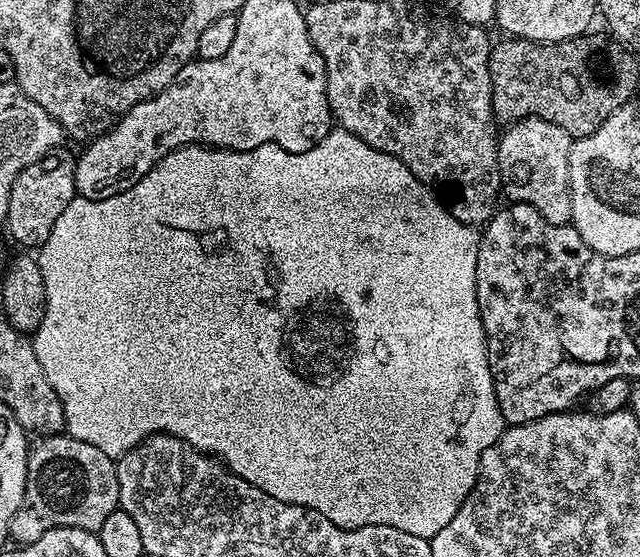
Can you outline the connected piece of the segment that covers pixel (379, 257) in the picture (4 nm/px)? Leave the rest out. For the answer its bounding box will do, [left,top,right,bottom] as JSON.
[32,128,504,539]

